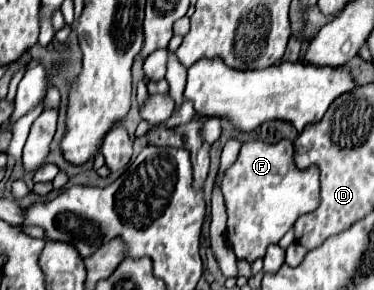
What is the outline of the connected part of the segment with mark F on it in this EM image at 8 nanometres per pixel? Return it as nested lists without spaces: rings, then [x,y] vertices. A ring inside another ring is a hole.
[[[281,139],[277,143],[265,143],[265,141],[245,141],[237,161],[227,169],[221,191],[225,197],[227,207],[227,241],[233,247],[235,255],[239,259],[247,259],[249,263],[257,257],[265,255],[265,249],[269,243],[279,243],[279,239],[293,227],[297,217],[315,211],[317,203],[321,203],[321,185],[317,167],[309,167],[309,171],[297,171],[297,165],[293,163],[293,141]]]

